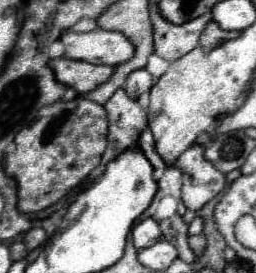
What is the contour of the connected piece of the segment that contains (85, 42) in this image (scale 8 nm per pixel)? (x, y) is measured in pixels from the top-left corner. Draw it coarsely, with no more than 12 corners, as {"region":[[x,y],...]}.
{"region":[[96,27],[62,33],[68,59],[120,65],[134,43],[118,31]]}

